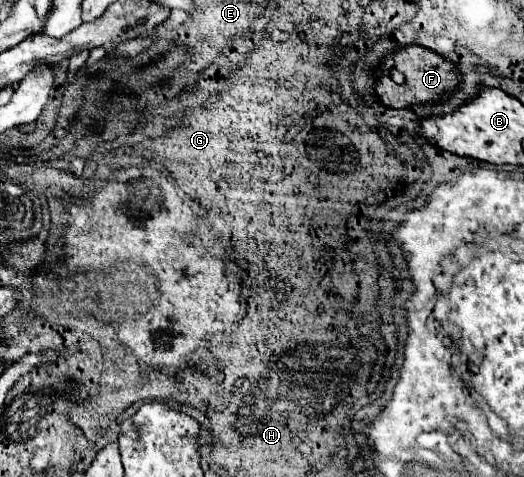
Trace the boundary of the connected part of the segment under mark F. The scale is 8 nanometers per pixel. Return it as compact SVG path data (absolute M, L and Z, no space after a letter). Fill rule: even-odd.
M409 45L393 55L387 55L387 59L381 65L381 73L377 75L377 97L385 107L411 107L411 105L425 105L425 103L439 103L445 101L457 87L461 85L461 75L453 61L441 57L435 51L429 51L419 45ZM399 71L405 75L405 83L395 83L393 73Z

